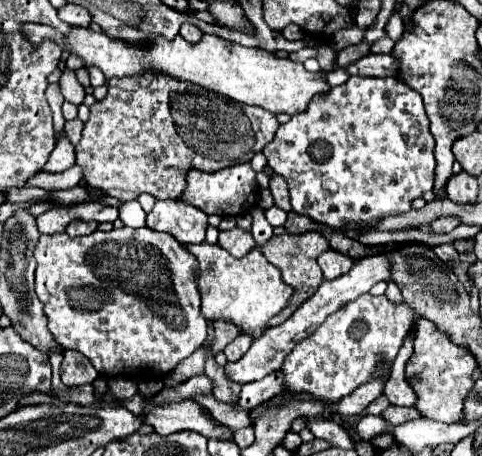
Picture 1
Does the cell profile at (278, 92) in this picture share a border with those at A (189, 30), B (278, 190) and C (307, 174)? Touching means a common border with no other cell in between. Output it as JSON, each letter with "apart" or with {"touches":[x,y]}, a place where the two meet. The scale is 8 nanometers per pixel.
{"A":{"touches":[190,42]},"B":"apart","C":{"touches":[312,101]}}

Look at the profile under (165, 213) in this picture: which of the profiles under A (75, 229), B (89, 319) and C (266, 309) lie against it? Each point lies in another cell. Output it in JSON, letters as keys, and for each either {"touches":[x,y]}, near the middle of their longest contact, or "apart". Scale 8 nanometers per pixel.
{"A":"apart","B":{"touches":[166,233]},"C":{"touches":[195,243]}}

